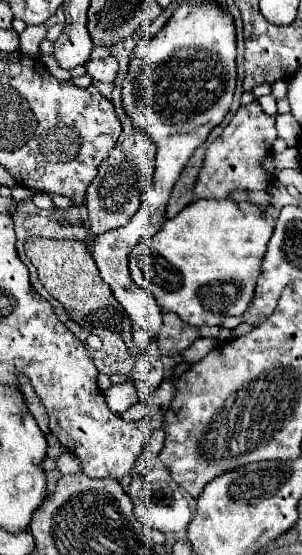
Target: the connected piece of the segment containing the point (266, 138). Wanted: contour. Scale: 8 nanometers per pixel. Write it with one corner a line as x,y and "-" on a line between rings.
257,101
247,107
239,107
229,125
223,129
223,135
217,137
205,151
203,165
199,169
193,195
197,199
227,199
235,191
245,191
247,201
255,205
269,205
269,185
273,175
263,169
263,159
271,155
273,141
277,139
275,115
267,115

